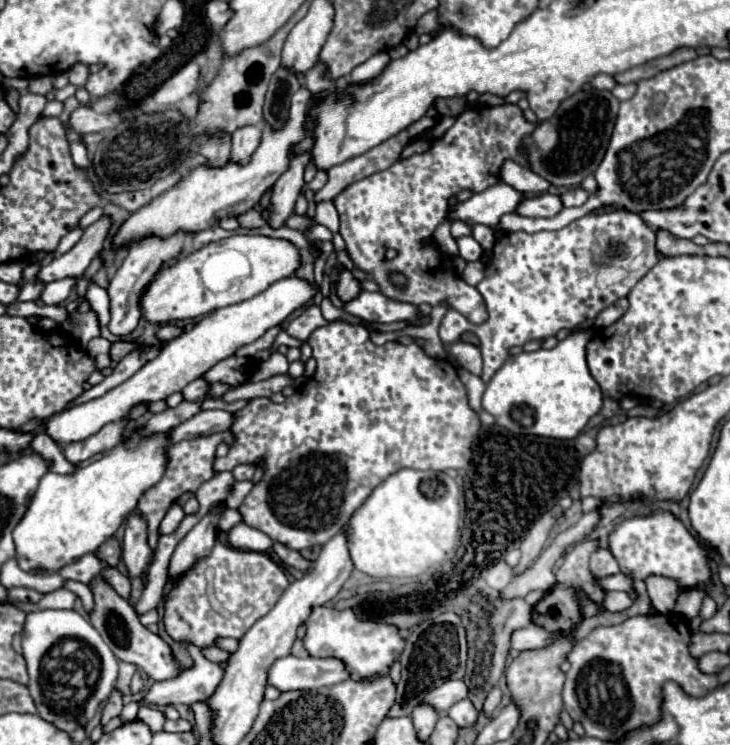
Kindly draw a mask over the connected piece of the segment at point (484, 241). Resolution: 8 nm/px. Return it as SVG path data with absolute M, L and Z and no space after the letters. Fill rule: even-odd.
M474 224L472 226L472 236L484 250L491 250L494 242L494 228L486 228L484 224Z

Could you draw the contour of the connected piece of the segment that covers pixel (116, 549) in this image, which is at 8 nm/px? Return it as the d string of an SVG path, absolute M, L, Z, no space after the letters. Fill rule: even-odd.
M110 536L110 540L106 540L106 544L102 544L102 548L98 548L98 552L94 552L108 568L116 568L118 562L120 562L120 554L122 554L122 548L120 548L120 542Z

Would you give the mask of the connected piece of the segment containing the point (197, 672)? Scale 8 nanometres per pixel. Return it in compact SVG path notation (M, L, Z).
M188 644L188 652L192 658L192 666L186 668L178 678L156 682L148 694L146 704L166 706L166 704L194 704L194 702L206 702L218 688L224 668L220 664L214 664L204 658L204 654Z

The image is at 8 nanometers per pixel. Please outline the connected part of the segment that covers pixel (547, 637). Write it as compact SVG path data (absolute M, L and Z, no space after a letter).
M528 626L522 630L516 630L512 634L512 648L518 652L534 650L534 648L546 648L546 644L552 644L554 636L546 632L542 626Z

